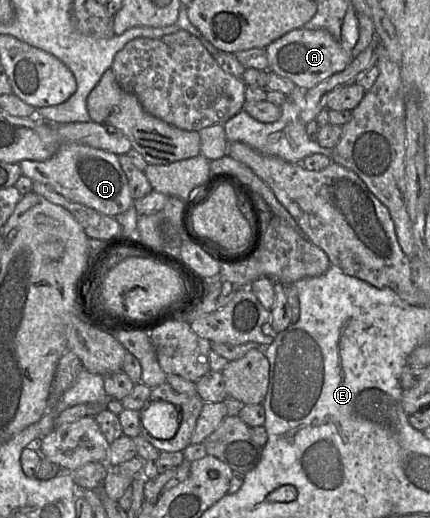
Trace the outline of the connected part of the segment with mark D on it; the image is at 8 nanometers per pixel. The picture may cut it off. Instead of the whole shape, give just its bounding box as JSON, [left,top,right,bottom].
[18,143,133,217]

